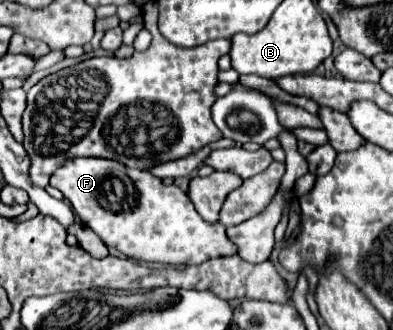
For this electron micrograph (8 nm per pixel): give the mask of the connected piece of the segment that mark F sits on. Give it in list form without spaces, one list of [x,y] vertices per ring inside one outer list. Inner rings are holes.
[[[76,157],[52,173],[50,185],[62,191],[84,225],[127,258],[166,265],[200,265],[214,257],[238,255],[224,225],[206,223],[180,187],[166,185],[148,171],[102,157]]]

